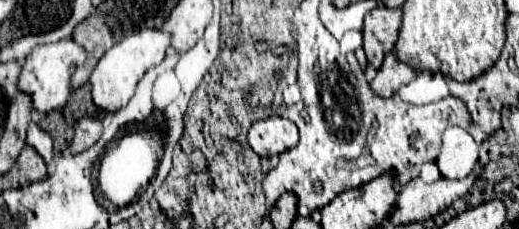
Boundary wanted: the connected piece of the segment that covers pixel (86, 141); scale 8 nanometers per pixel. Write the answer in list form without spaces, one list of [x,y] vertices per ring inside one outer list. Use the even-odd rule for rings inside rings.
[[[83,117],[83,119],[75,125],[75,137],[73,137],[73,141],[71,141],[71,153],[77,155],[77,153],[81,153],[81,151],[91,149],[91,147],[97,143],[97,139],[101,137],[101,133],[103,133],[101,121],[97,121],[97,119],[93,119],[93,117]]]

